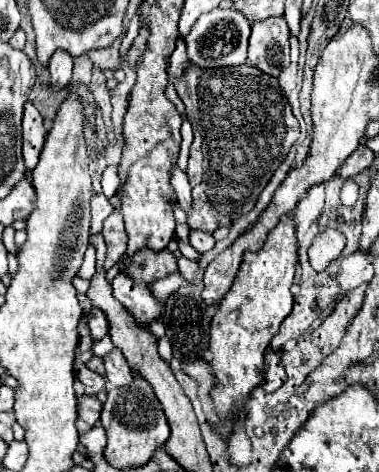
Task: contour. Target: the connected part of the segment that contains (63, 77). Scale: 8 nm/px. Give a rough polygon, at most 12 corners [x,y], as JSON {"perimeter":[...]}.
{"perimeter":[[55,51],[49,59],[49,89],[71,83],[73,57]]}

